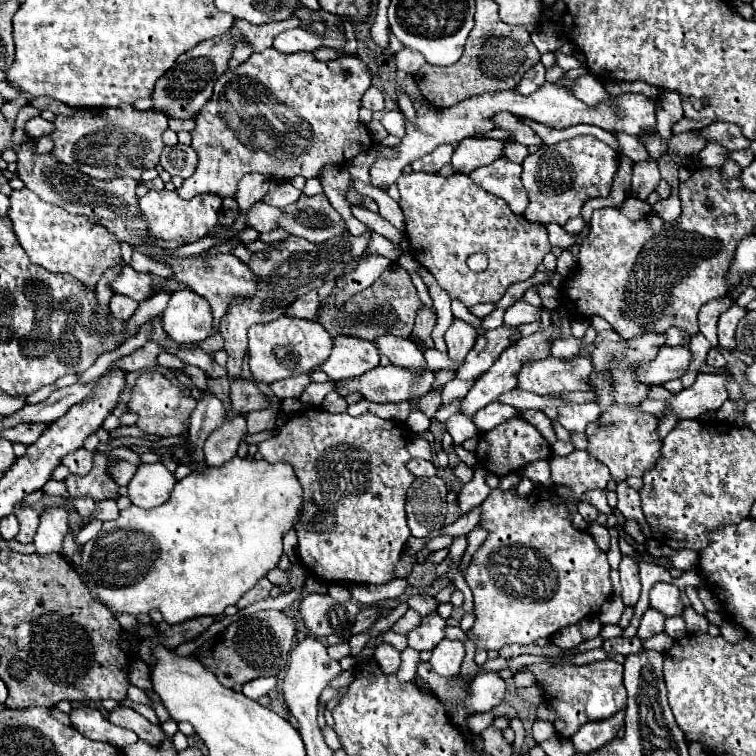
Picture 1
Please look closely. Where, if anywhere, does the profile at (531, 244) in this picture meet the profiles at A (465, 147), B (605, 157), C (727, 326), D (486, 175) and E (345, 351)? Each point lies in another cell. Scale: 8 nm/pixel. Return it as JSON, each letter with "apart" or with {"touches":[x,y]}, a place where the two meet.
{"A":{"touches":[462,173]},"B":{"touches":[532,221]},"C":"apart","D":{"touches":[494,195]},"E":"apart"}

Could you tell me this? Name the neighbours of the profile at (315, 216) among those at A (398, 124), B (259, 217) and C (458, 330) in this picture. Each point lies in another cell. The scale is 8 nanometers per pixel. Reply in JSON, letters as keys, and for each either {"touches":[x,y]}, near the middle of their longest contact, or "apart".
{"A":"apart","B":{"touches":[281,218]},"C":"apart"}

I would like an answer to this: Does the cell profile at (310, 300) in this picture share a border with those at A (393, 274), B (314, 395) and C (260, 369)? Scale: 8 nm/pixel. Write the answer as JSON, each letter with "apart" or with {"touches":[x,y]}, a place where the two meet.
{"A":{"touches":[318,310]},"B":"apart","C":{"touches":[298,318]}}

